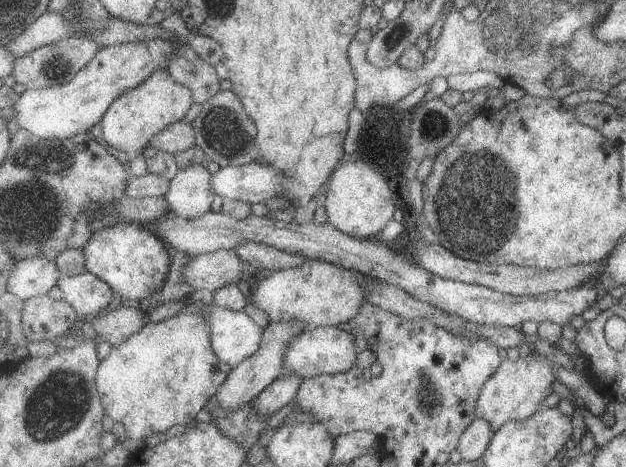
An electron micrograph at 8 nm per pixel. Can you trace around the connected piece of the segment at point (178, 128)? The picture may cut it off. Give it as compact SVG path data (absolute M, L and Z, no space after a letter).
M184 120L177 121L157 133L149 145L160 152L170 152L171 154L186 151L197 145L194 124L186 123Z

